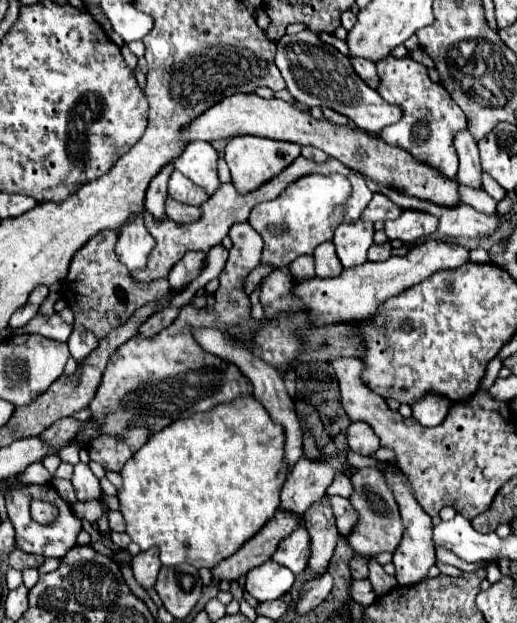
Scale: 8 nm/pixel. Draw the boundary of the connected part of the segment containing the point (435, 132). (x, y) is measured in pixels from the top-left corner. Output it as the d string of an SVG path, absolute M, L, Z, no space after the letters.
M385 57L377 63L377 73L381 77L381 83L377 87L377 93L391 105L401 107L403 117L381 131L381 139L389 145L397 145L405 151L409 151L417 161L423 161L435 169L439 169L447 177L457 175L459 159L453 147L453 135L457 131L467 129L467 119L463 111L453 103L451 95L439 85L429 79L427 67L413 61L411 57Z

